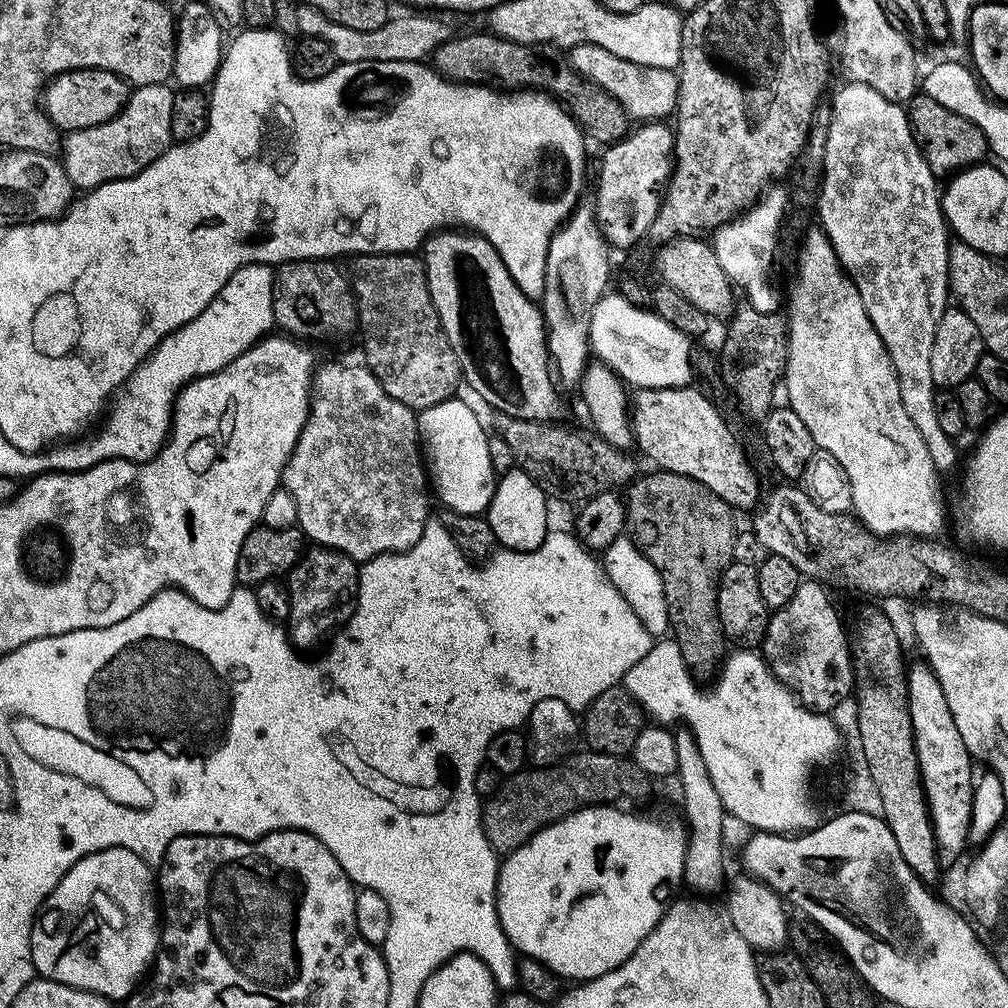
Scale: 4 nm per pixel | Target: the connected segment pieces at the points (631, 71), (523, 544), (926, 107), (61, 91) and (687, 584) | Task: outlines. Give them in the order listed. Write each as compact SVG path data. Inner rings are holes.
M579 44L570 52L570 63L572 69L576 71L583 80L589 80L591 84L599 84L606 94L610 94L622 106L622 110L633 121L636 122L660 122L677 111L678 97L680 96L680 82L675 71L667 68L655 68L654 66L642 66L634 62L626 62L626 58L618 58L618 54L610 54L610 50L602 50L602 46L593 44ZM588 52L596 59L596 72L588 69Z
M517 466L503 473L497 479L496 489L488 504L486 519L490 530L494 530L496 543L500 548L511 548L514 552L532 552L546 539L550 531L548 525L549 497L545 496L540 485Z
M917 94L907 101L906 111L916 145L919 146L920 152L936 177L951 177L955 173L964 171L965 168L981 163L989 155L988 143L982 130L978 130L978 126L974 126L970 118L962 118L962 114L946 110L946 106L934 102L934 98Z
M79 68L73 72L63 72L49 80L42 93L42 107L52 125L61 133L77 132L90 126L102 126L102 122L110 122L110 118L117 116L124 109L124 103L128 101L130 85L118 74L101 68Z
M663 470L643 476L626 489L626 532L661 575L670 632L686 666L697 681L708 682L726 656L726 637L718 618L718 586L725 568L734 563L738 533L734 509L694 478Z

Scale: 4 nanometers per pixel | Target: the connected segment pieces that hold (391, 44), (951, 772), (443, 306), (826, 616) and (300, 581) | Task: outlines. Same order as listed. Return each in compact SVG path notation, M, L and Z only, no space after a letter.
M311 2L301 3L298 10L298 33L301 37L313 36L314 38L325 39L333 48L337 61L342 64L353 64L354 62L410 62L411 60L423 61L431 57L438 46L442 46L451 40L454 32L448 29L448 24L444 20L432 18L430 14L416 14L420 16L400 16L390 18L378 30L350 30L350 26L342 26L338 22L328 20Z
M926 662L909 663L908 674L908 709L912 719L912 737L916 747L916 761L920 768L920 781L924 787L924 801L928 804L928 817L932 823L936 839L936 854L941 865L952 864L964 852L968 844L968 831L972 828L972 812L974 816L974 776L972 780L972 755L966 750L966 742L962 742L962 734L958 734L958 726L954 726L954 714L950 714L950 705L946 702L946 694L942 694L942 682L934 674L934 670Z
M441 230L433 232L422 245L422 259L424 262L424 273L430 286L430 298L436 307L436 313L440 319L440 329L446 334L446 338L452 347L452 353L458 358L460 363L460 374L465 385L469 384L486 403L492 408L497 408L497 413L505 416L521 416L523 420L534 420L537 422L548 422L560 408L560 396L557 381L554 379L553 369L550 367L550 359L547 346L547 330L544 325L541 305L532 296L522 294L520 287L510 278L510 270L506 270L506 262L490 246L490 242L485 236L479 235L471 230Z
M815 578L801 579L794 598L786 602L786 606L775 609L769 615L768 629L764 635L762 655L768 662L772 673L788 688L789 692L800 699L805 708L814 712L831 713L832 707L839 700L844 700L854 692L854 661L850 647L850 636L846 631L846 624L840 621L832 600L828 597L829 589Z
M312 546L287 573L286 583L290 594L286 631L293 645L305 650L315 644L323 645L354 614L356 594L360 590L360 568L357 561L338 550Z

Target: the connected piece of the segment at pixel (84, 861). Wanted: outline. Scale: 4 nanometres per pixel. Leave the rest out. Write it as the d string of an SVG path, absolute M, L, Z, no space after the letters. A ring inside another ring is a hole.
M107 848L74 862L44 900L32 924L32 967L35 975L83 992L92 992L105 1000L127 1001L153 967L160 946L162 924L157 909L156 912L152 909L152 900L154 904L153 869L130 850Z

